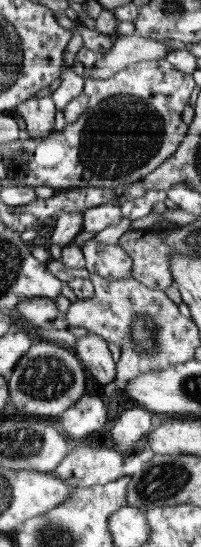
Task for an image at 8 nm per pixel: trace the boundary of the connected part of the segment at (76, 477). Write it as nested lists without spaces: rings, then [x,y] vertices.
[[[75,447],[56,467],[57,477],[75,489],[115,482],[121,473],[123,454],[113,448]]]

